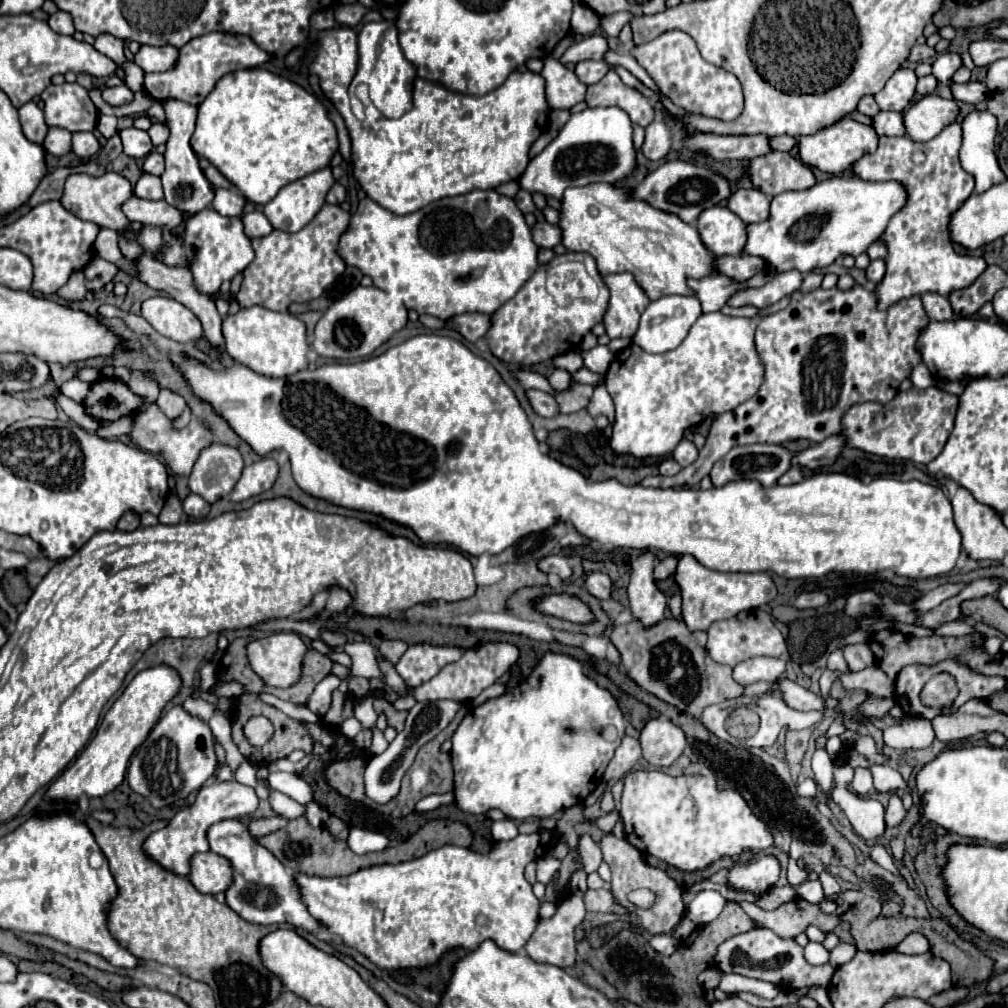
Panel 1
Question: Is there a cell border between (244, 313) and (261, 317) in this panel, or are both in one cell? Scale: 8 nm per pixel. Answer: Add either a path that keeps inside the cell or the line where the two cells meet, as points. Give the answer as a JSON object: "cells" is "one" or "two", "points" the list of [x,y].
{"cells":"one","points":[[253,319]]}

